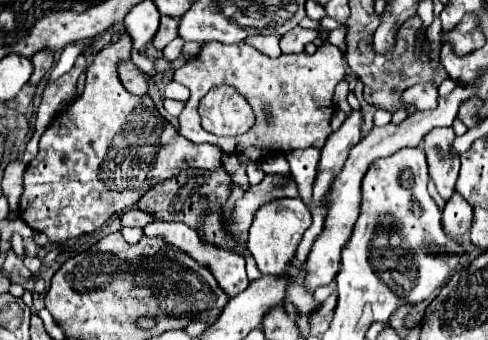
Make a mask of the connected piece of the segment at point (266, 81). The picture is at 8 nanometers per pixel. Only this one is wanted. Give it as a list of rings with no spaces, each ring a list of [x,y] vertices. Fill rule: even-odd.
[[[238,42],[238,44],[204,44],[196,56],[194,62],[184,64],[182,68],[174,70],[174,82],[184,84],[192,94],[190,100],[186,102],[182,114],[178,116],[178,132],[188,138],[194,144],[216,144],[222,152],[226,154],[234,154],[234,152],[244,152],[250,146],[256,148],[270,148],[276,152],[290,152],[296,148],[322,148],[328,140],[328,136],[332,134],[330,128],[330,120],[334,116],[334,108],[332,108],[332,96],[334,96],[334,86],[346,76],[346,62],[342,52],[332,46],[330,42],[324,42],[312,56],[306,52],[300,54],[280,54],[278,58],[270,58],[266,54],[262,54],[260,50],[256,50],[254,46],[246,44],[246,42]],[[220,84],[228,84],[234,86],[254,108],[256,114],[256,124],[252,130],[248,130],[244,136],[236,136],[236,138],[218,138],[214,134],[208,134],[204,128],[200,128],[200,116],[198,116],[198,102],[200,98],[212,90],[214,86]]]

